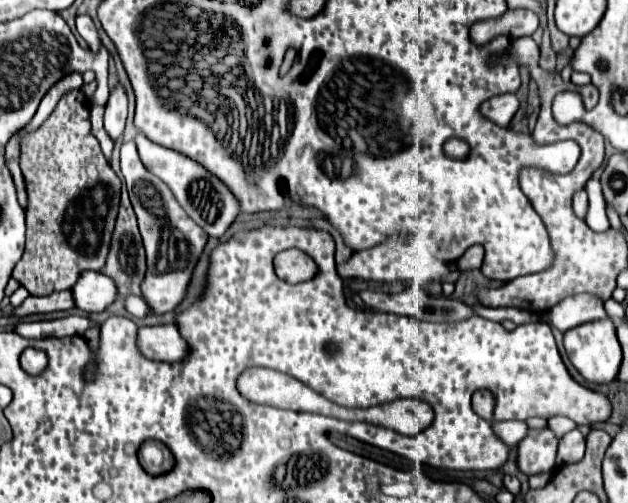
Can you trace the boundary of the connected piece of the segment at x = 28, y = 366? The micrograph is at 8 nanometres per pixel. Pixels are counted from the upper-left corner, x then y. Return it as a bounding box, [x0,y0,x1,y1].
[20,348,48,375]

